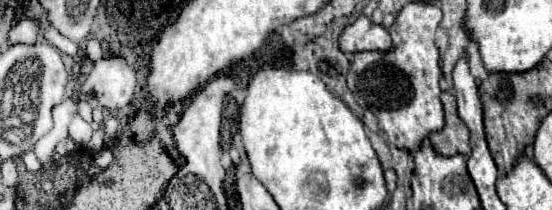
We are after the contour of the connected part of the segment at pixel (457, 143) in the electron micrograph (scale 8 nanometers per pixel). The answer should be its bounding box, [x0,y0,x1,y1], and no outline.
[429,92,469,156]

